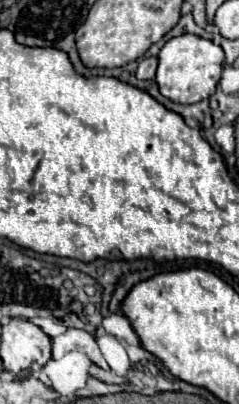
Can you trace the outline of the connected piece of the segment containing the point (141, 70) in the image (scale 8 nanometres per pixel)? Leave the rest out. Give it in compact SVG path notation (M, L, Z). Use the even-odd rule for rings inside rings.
M146 57L146 59L142 59L142 61L138 63L136 77L138 77L138 79L154 79L156 67L158 67L158 59L156 59L156 57Z

